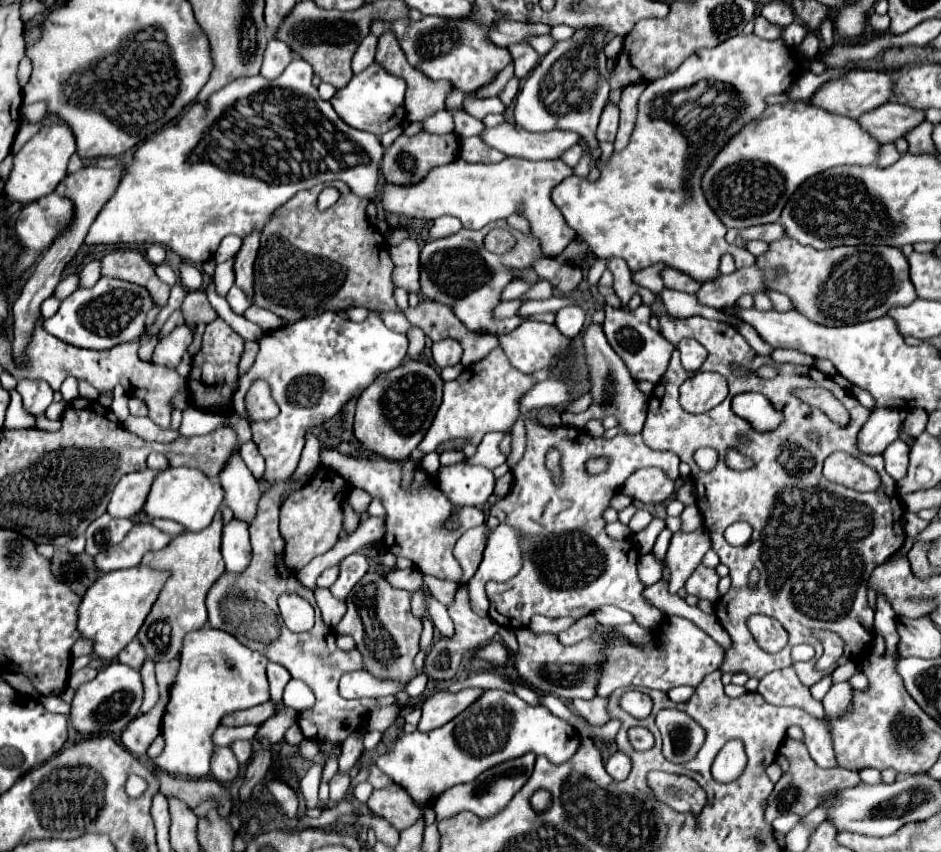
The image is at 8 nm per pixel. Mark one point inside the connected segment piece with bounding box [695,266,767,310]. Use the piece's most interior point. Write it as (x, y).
(726, 291)

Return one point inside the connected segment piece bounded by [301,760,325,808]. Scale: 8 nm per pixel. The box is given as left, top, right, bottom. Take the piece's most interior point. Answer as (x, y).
(310, 784)

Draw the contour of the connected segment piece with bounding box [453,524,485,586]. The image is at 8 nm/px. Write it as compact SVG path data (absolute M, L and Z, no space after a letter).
M485 524L467 530L455 544L455 558L463 568L463 578L459 582L459 586L465 586L473 574L477 572L479 564L481 564L481 554L485 550Z

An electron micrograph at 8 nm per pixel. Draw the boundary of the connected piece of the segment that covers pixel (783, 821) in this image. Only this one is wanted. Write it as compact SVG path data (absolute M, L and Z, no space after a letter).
M781 816L781 818L777 818L777 820L775 820L773 828L775 828L775 832L787 834L787 832L797 824L797 822L799 822L799 816Z

